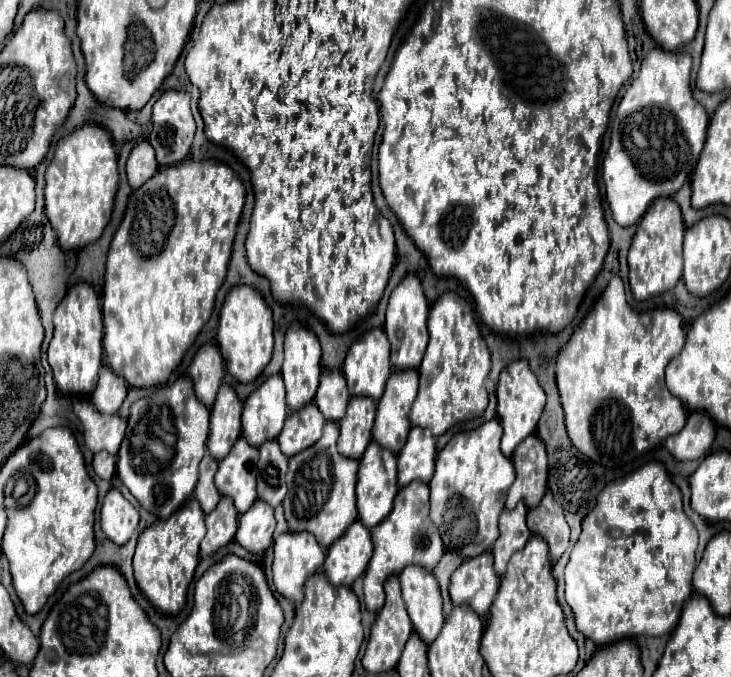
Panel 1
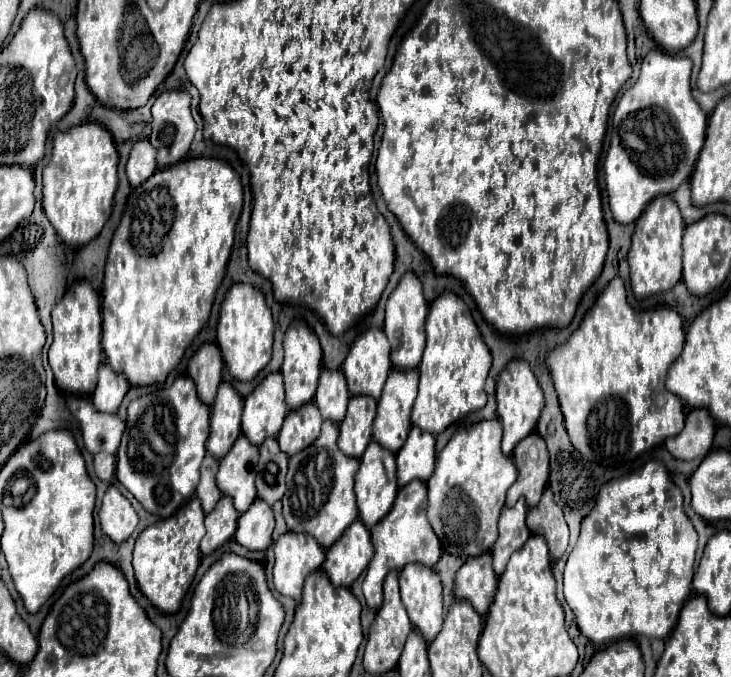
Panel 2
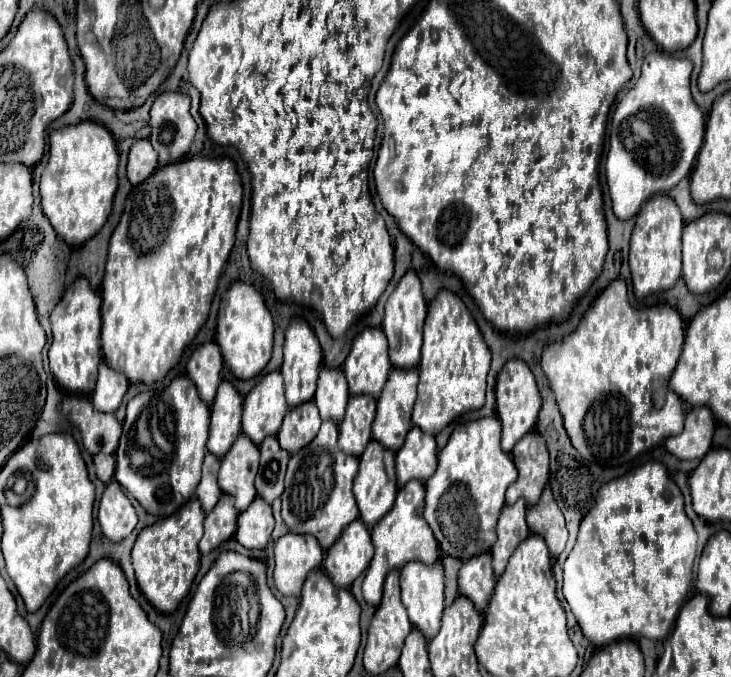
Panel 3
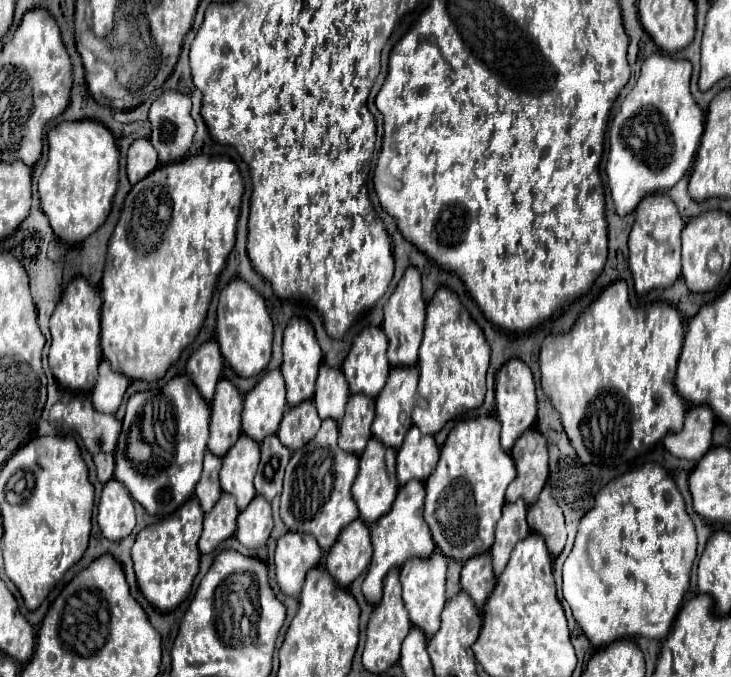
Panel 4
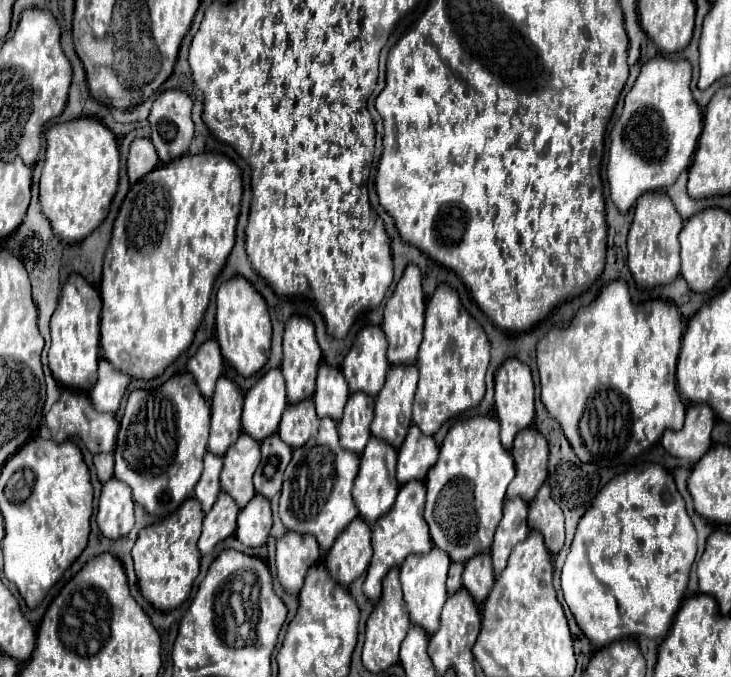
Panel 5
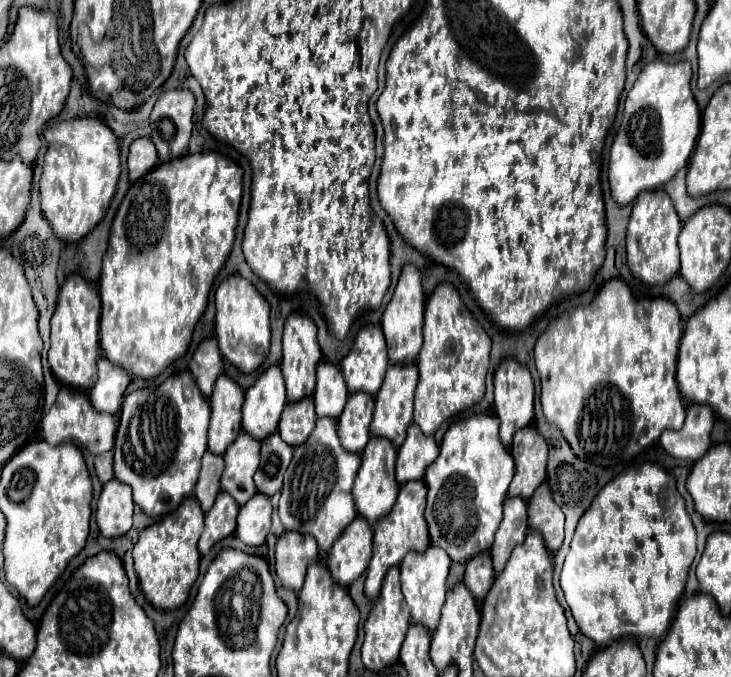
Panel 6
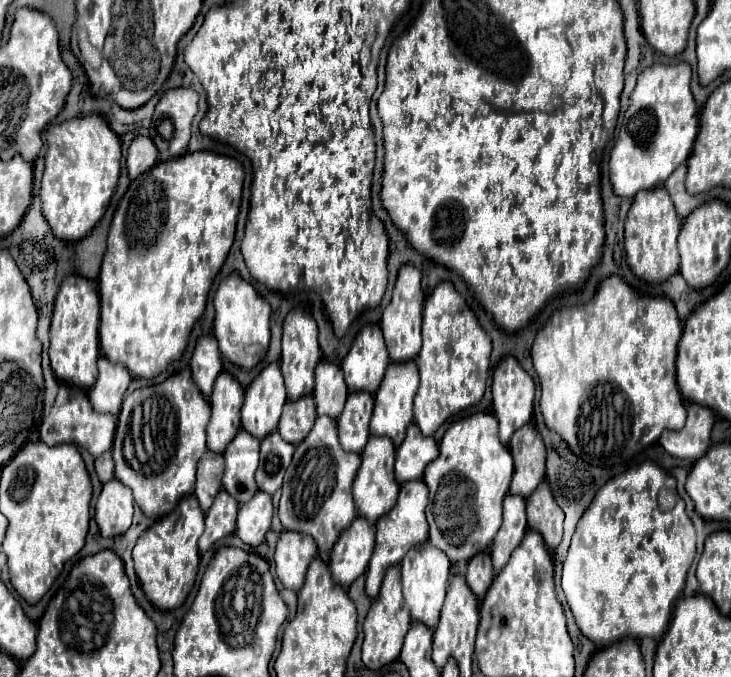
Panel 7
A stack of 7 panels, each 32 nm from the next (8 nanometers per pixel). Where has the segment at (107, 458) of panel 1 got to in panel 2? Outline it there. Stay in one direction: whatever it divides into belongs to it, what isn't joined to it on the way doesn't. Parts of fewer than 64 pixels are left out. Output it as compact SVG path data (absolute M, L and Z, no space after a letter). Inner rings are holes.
M98 452L94 456L94 470L100 480L110 482L114 476L114 470L116 470L116 456L112 456L108 452Z

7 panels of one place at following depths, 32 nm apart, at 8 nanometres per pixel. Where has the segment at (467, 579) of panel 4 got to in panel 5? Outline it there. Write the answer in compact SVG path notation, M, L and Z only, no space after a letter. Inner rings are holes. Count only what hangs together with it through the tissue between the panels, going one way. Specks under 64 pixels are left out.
M490 552L478 554L466 562L462 572L462 586L470 592L476 604L482 604L488 598L494 586L494 570L492 570Z

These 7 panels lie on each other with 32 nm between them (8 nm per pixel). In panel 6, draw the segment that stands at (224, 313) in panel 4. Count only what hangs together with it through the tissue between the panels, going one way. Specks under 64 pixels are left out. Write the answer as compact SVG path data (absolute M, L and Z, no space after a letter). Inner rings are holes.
M242 276L226 278L216 290L216 338L220 352L242 374L262 366L270 350L270 306L262 294Z

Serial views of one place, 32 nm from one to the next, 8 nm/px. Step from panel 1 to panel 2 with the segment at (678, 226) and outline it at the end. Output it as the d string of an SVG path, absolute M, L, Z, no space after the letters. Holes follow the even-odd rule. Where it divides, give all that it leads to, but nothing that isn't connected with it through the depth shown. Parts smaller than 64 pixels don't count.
M658 196L652 200L636 222L632 234L632 246L628 252L630 286L636 300L644 300L656 292L666 292L676 286L682 276L682 232L686 224L680 216L678 204L670 196Z

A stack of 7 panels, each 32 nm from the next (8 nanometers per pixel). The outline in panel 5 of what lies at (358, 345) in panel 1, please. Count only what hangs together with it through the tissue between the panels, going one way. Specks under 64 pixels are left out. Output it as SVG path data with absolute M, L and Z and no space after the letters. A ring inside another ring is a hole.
M366 326L356 336L348 356L342 362L342 372L350 386L350 392L366 392L376 396L388 374L386 336L380 326Z

